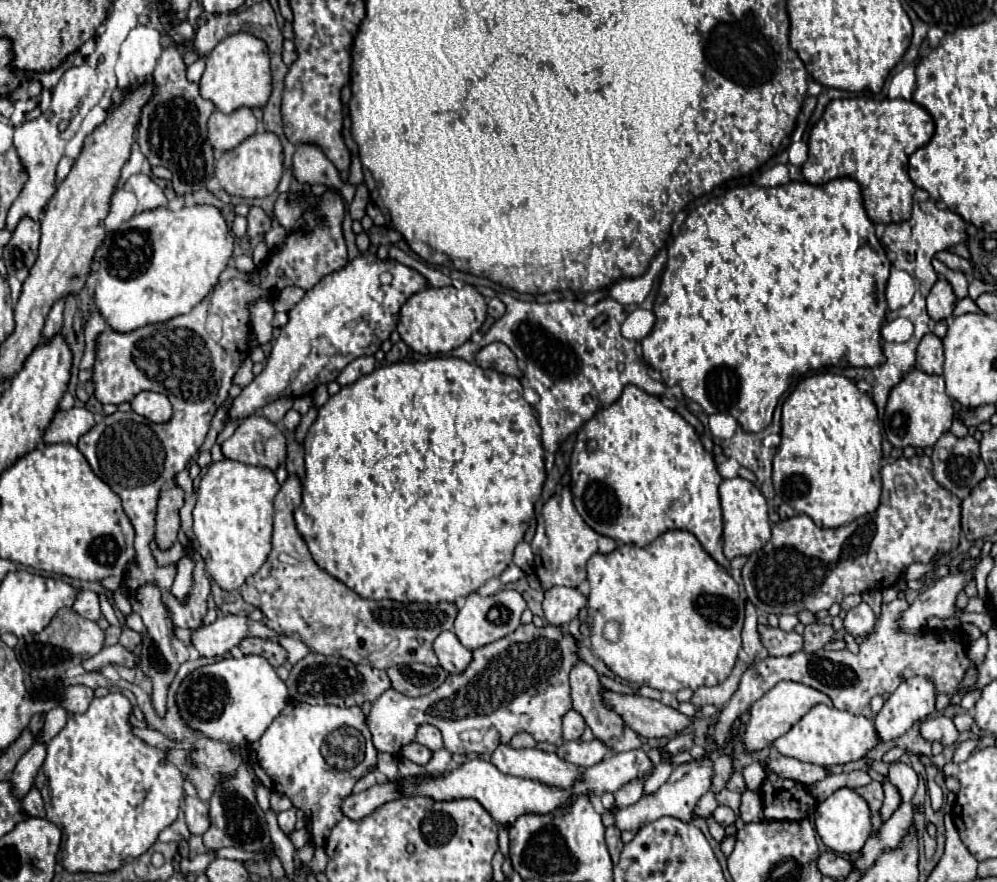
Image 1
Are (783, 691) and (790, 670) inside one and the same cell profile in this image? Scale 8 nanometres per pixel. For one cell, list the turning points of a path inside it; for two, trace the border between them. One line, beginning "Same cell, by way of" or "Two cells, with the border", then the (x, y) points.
Two cells, with the border (757, 700), (762, 698), (766, 692), (772, 690), (778, 682), (801, 682), (806, 684), (806, 686), (814, 688)

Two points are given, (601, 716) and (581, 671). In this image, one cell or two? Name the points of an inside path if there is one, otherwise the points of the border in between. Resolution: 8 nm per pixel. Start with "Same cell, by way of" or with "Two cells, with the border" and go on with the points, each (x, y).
Same cell, by way of (590, 677)

